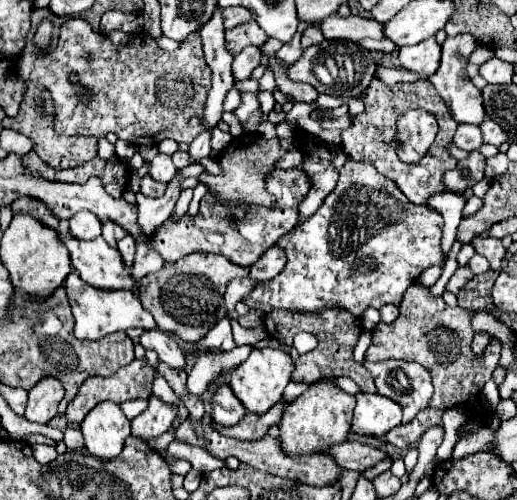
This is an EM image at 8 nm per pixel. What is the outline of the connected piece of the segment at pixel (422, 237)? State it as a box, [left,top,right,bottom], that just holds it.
[244,159,444,317]

